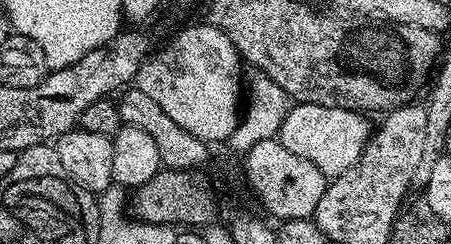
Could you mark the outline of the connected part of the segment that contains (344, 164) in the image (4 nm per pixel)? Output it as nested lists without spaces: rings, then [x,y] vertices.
[[[294,103],[285,114],[279,139],[281,145],[299,158],[307,158],[326,178],[343,175],[360,158],[371,137],[371,127],[360,111],[344,106],[315,106]]]

